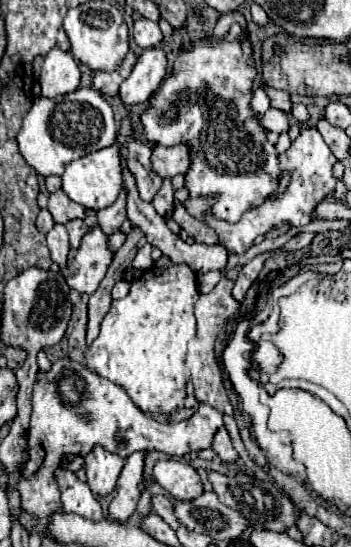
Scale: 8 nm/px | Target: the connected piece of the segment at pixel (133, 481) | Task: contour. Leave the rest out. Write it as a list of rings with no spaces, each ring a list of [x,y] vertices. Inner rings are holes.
[[[140,451],[140,453],[132,453],[126,459],[126,465],[124,465],[120,479],[118,479],[116,497],[110,503],[110,515],[116,521],[126,521],[136,509],[136,503],[138,503],[140,493],[142,493],[140,485],[142,485],[144,457],[146,457],[146,451]]]

